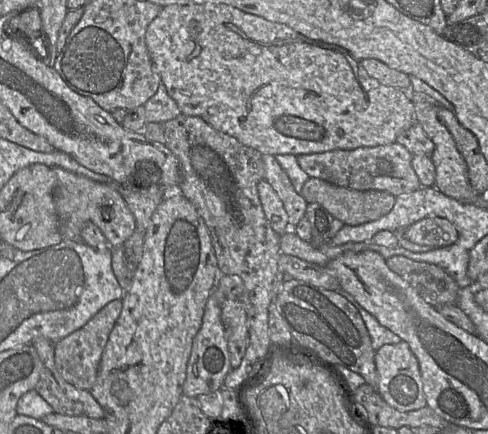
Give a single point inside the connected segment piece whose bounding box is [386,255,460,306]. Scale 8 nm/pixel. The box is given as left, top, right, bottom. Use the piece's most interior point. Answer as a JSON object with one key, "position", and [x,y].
{"position":[437,287]}

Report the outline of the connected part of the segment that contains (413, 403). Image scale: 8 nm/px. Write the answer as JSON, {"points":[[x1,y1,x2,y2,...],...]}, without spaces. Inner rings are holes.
{"points":[[405,341,385,344,375,353,378,374,378,393,393,408,399,411,413,411,427,406,419,362]]}

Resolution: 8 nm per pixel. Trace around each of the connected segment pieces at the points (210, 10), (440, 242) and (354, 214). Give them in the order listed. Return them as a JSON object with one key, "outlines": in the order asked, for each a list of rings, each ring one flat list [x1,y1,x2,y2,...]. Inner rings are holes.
{"outlines":[[[171,4,162,7,160,13,157,17,148,25,146,34,145,34,145,43,147,46,147,50,149,52,153,71,156,72,160,78,161,83,163,83,166,87,168,95,176,102,178,105,181,114,186,116,197,116,202,118,206,123,212,126,219,132,225,133,237,139,240,143,251,147,261,154,271,154,271,155,279,155,279,154,309,154,309,153,316,153,316,152,325,152,334,149,355,149,362,146,377,146,377,145,384,145,390,144,396,141,397,137,407,130,412,124,415,122,415,105,413,101,413,97,410,95,408,91,401,90,399,88,386,86,381,84,375,78,371,77,361,65,361,60,357,60,353,58,353,56,344,48,335,45,329,44,320,40,313,40,310,39,302,34,297,33,295,30,287,26,283,23,276,23,271,22,263,17,246,13,236,7,227,4,186,4,186,5,178,5,178,4]],[[425,217,404,229,404,235,410,241,439,248,452,245,458,239,456,226,444,217]],[[317,177,308,178,301,195,308,203,315,202,322,205,333,216,349,225,359,225,379,219,391,211,396,201,396,196,388,191,355,190,335,185]]]}

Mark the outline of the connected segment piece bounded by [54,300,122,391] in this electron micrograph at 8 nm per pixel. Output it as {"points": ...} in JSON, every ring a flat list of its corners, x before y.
{"points":[[113,300,96,313,83,327,54,343,55,369,62,379,77,389,93,387,103,350,122,310,122,300]]}

